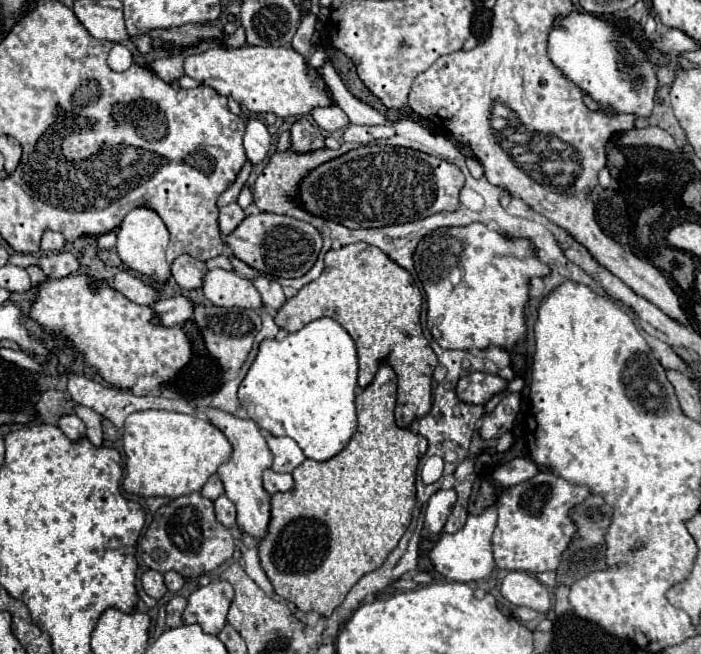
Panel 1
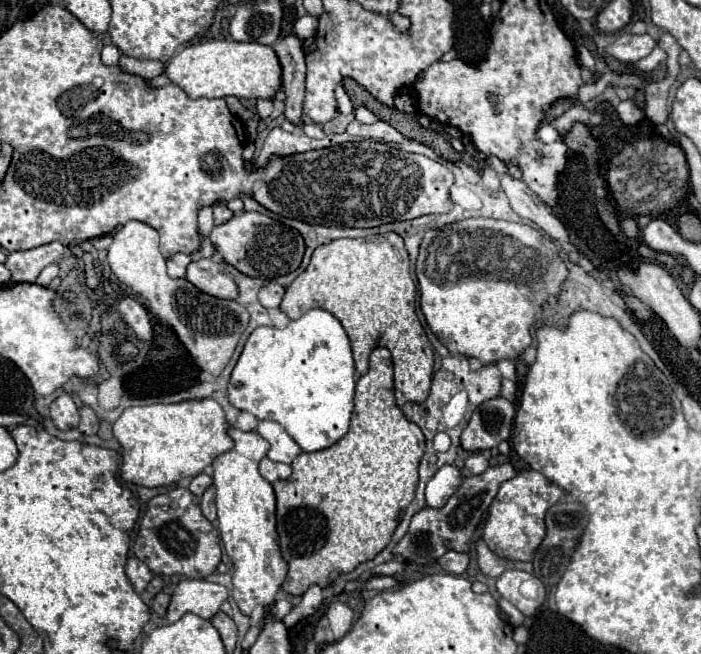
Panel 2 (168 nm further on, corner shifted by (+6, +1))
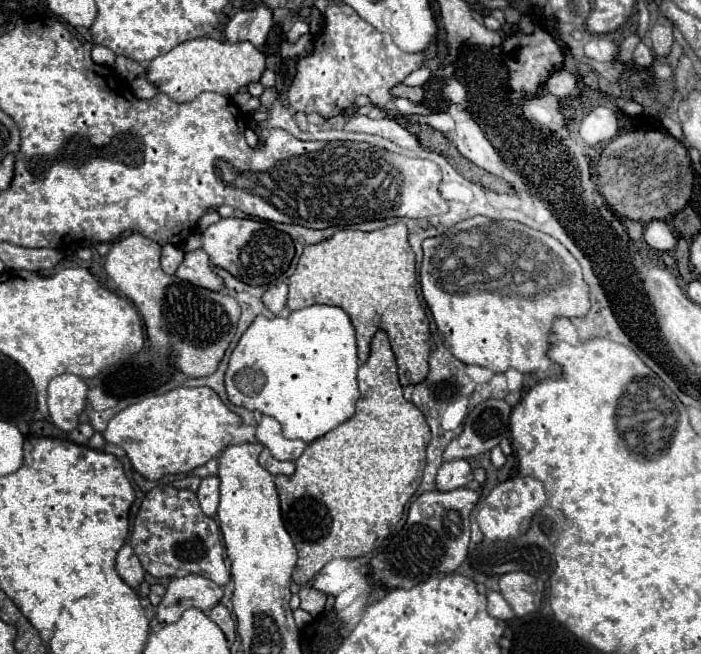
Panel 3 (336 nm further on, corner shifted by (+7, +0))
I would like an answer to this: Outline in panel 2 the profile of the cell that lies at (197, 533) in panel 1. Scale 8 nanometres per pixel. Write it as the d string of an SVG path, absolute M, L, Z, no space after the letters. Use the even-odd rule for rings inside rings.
M175 487L173 491L157 495L147 503L133 553L151 569L153 575L205 579L213 575L221 563L221 539L213 523L203 517L199 509L199 497L185 487Z

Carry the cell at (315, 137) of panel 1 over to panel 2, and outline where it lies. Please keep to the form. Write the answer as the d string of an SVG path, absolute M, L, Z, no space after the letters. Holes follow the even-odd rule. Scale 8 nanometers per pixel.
M297 35L281 37L273 43L273 51L281 63L281 85L287 95L285 117L299 125L305 93L305 51L301 39Z

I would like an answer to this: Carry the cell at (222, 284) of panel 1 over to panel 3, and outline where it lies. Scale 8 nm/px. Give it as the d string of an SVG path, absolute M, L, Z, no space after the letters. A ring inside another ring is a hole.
M194 250L188 252L184 256L184 262L178 266L176 276L192 282L194 286L202 286L214 292L222 292L224 290L224 280L212 270L210 262L208 262L208 254L204 250Z

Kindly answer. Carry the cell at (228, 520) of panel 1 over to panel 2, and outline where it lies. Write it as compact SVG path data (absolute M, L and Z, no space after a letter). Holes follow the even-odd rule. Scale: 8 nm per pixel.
M213 485L201 495L201 511L203 511L203 515L205 515L211 523L215 523L217 515L215 515L215 487L213 487Z

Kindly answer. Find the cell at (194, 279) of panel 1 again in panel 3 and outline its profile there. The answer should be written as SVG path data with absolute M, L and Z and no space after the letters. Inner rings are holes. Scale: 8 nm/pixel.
M176 246L162 248L162 270L166 274L174 274L182 260L184 260L184 252L180 248L176 248Z

